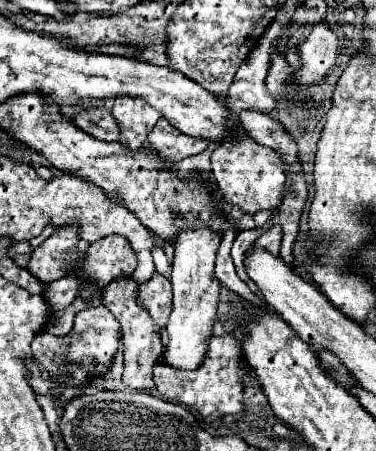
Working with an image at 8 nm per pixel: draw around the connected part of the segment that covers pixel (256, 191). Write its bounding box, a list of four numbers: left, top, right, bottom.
[213,137,285,214]

